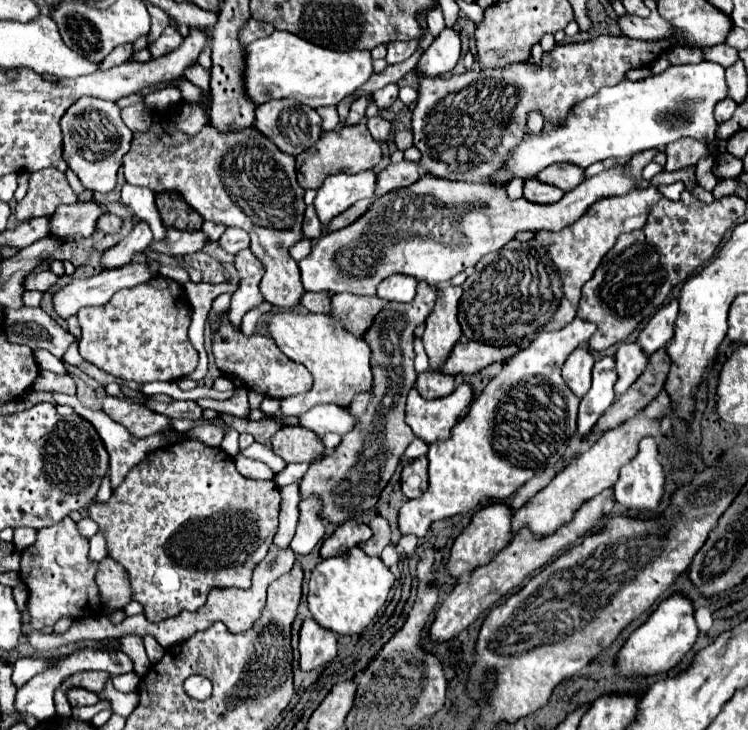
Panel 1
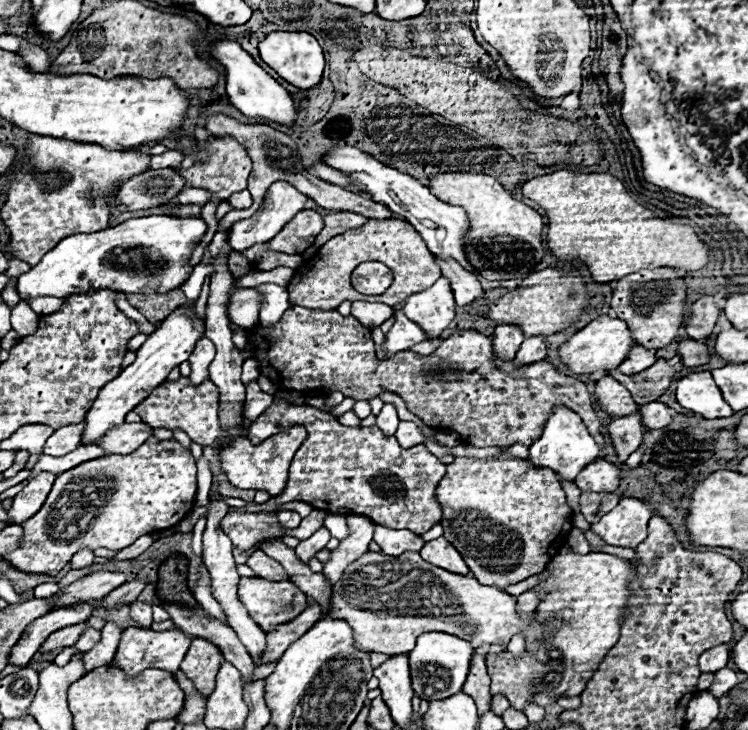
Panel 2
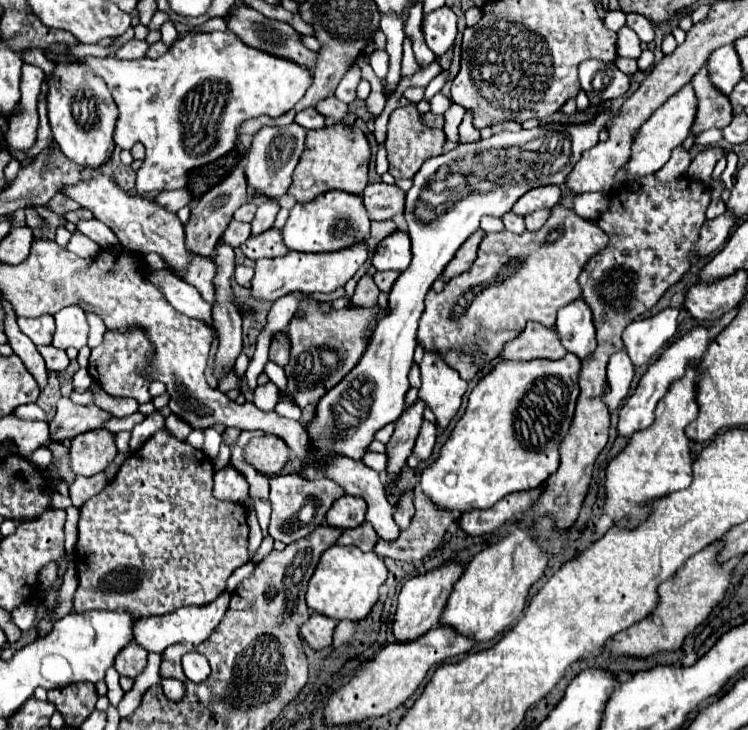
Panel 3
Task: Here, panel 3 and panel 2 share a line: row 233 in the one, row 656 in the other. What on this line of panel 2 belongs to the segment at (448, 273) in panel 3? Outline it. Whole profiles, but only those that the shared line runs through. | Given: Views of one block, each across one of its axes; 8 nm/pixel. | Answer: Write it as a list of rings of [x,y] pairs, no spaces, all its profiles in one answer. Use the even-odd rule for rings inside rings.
[[[476,654],[472,664],[470,664],[470,672],[468,672],[468,680],[462,688],[464,694],[472,696],[478,704],[478,712],[490,712],[490,702],[492,702],[492,694],[490,694],[490,676],[486,672],[486,662],[482,654]]]

